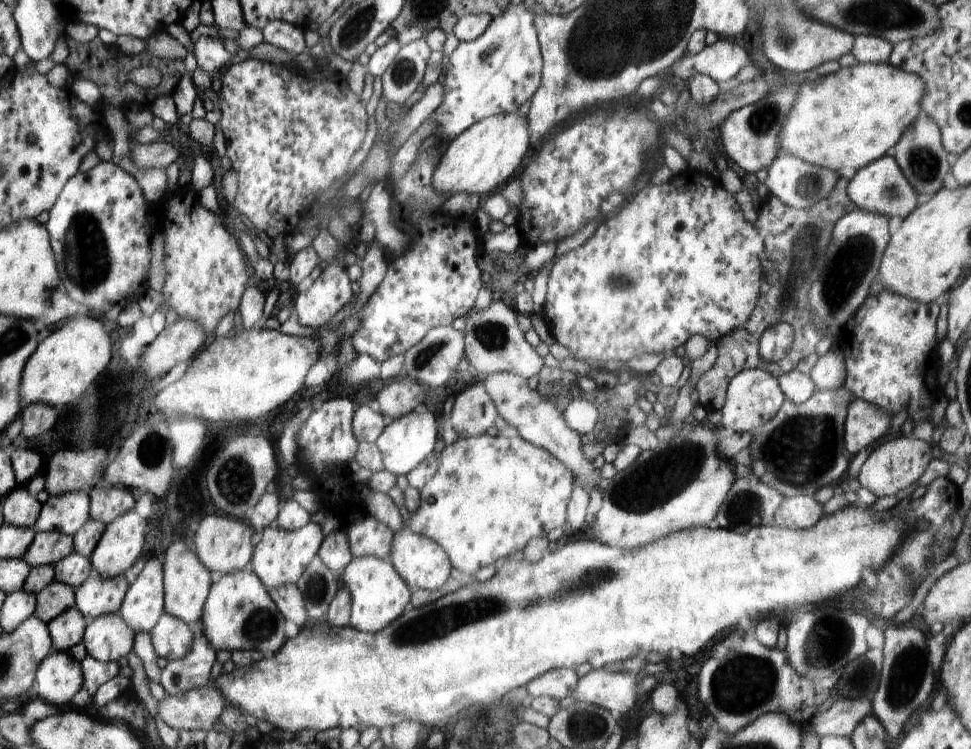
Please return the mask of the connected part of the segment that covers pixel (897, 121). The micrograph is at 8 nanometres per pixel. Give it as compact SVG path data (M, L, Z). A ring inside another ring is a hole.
M858 63L840 67L835 73L805 80L797 90L795 108L787 118L786 126L779 134L781 152L795 155L804 162L840 172L846 166L860 170L891 153L900 136L906 132L915 118L920 116L923 94L926 93L923 79L908 74L900 67L888 63Z

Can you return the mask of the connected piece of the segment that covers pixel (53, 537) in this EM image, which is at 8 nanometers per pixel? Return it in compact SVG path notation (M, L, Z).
M58 531L37 532L26 560L32 568L58 564L77 550L74 535Z

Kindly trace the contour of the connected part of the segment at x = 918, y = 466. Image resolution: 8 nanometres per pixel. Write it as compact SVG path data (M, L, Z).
M906 431L896 439L892 438L892 440L882 442L878 448L869 452L866 462L860 468L858 482L876 497L896 496L896 492L908 488L924 474L928 462L933 458L932 451L930 443L913 437Z

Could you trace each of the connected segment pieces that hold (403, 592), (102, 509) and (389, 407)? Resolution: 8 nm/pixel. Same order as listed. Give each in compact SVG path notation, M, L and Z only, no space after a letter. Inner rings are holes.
M370 555L354 557L342 572L341 582L349 590L351 596L349 626L365 633L377 633L390 625L391 622L398 620L410 602L410 590L408 590L407 581L399 574L395 566L390 564L390 560L386 562L386 559Z
M107 485L96 487L91 493L91 515L96 521L104 521L107 525L114 522L127 512L136 508L136 498L132 495L132 490L121 485Z
M407 377L401 382L392 382L382 388L375 399L380 404L381 413L393 420L414 411L418 404L423 404L425 396L422 384Z

